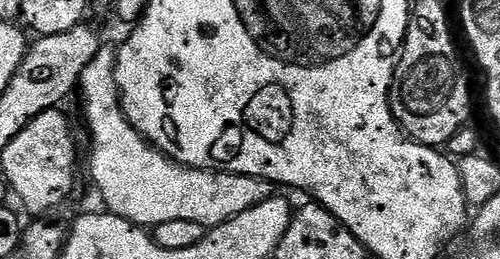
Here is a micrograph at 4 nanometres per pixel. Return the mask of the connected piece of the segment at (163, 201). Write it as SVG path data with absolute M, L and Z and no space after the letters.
M102 47L82 71L79 82L79 94L85 104L85 121L93 140L89 173L105 200L104 208L108 212L142 227L171 223L171 219L188 219L191 223L212 227L222 225L227 219L274 196L273 182L261 177L191 169L187 165L178 165L161 150L154 149L139 131L135 131L121 109L116 66L116 52Z

